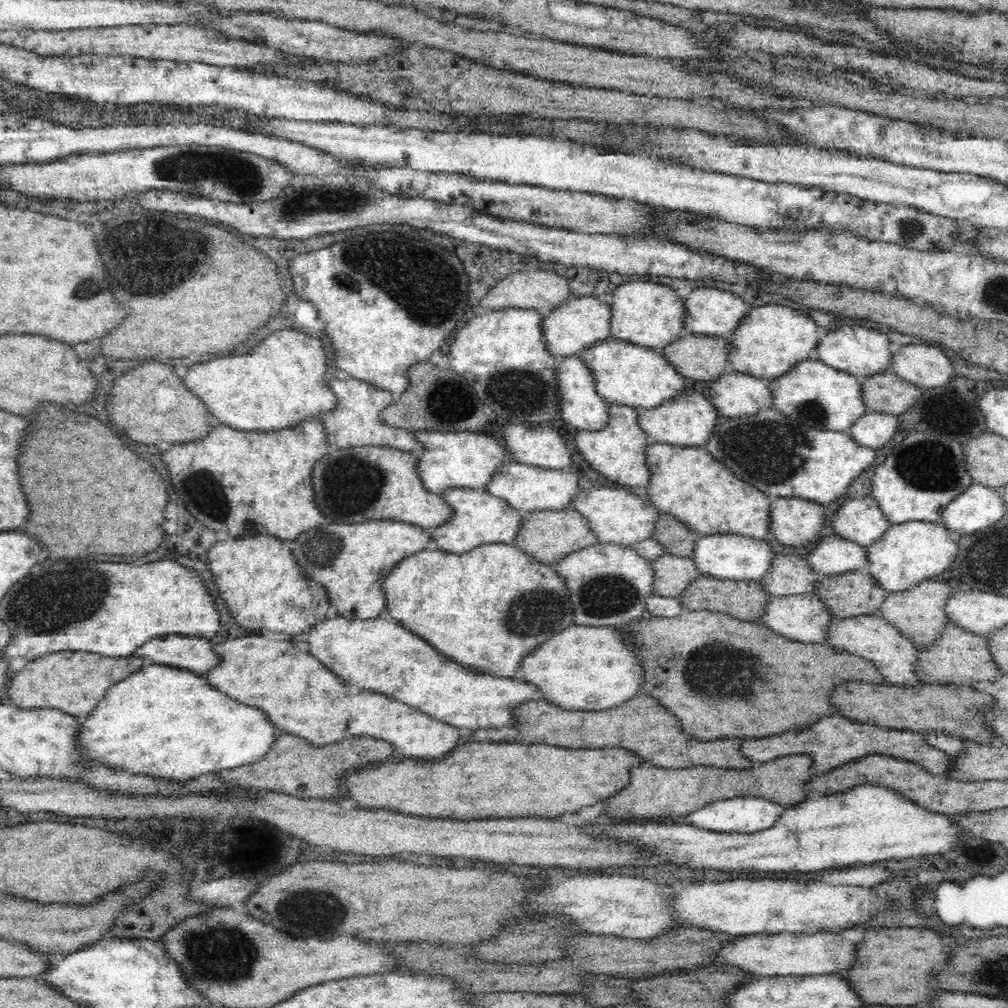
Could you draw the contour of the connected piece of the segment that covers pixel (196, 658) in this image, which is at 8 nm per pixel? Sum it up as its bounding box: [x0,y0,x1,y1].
[134,636,218,674]

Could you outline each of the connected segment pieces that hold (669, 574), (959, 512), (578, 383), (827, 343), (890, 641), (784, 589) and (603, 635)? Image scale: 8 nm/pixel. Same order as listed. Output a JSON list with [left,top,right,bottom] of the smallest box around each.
[[648,553,700,596],[941,484,1007,534],[554,354,609,431],[813,324,893,383],[825,614,921,686],[762,553,820,597],[515,625,642,711]]

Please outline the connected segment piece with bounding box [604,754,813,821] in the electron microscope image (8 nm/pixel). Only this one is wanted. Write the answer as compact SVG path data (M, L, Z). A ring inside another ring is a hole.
M790 754L774 758L764 766L750 769L712 768L712 766L694 766L694 768L632 768L630 784L604 802L606 814L612 818L644 818L644 821L664 817L664 814L682 814L680 810L694 810L712 802L731 797L757 797L791 806L806 800L805 784L811 778L812 757L803 754Z

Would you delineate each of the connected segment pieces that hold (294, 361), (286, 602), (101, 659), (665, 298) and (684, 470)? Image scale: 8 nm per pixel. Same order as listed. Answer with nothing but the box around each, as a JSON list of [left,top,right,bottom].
[[184,330,336,432],[208,532,331,634],[8,652,142,721],[610,282,685,351],[646,443,771,540]]

